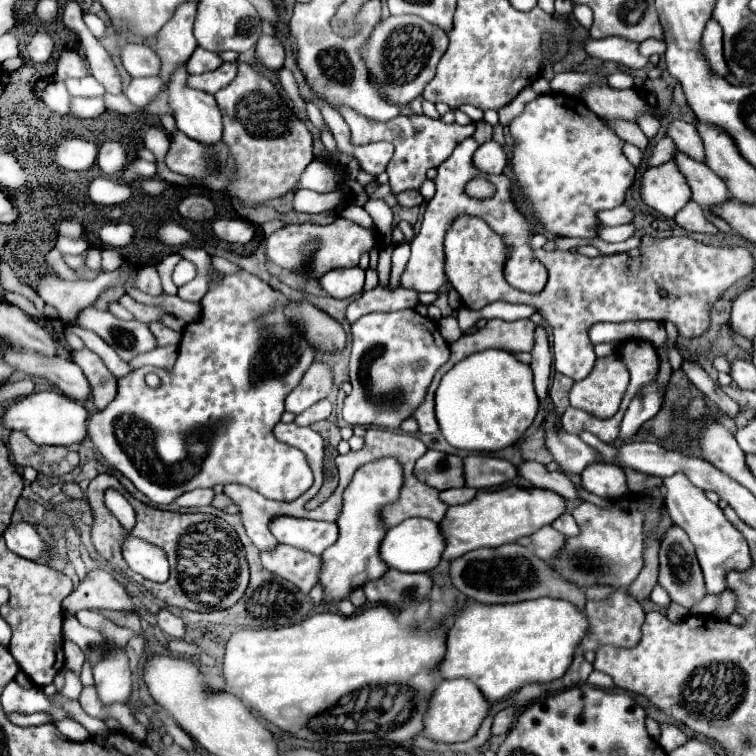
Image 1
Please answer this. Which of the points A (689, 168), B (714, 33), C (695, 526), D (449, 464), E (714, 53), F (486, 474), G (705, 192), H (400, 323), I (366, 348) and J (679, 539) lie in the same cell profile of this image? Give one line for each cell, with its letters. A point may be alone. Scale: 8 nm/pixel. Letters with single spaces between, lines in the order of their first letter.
A G
B E
C
D
F
H I
J

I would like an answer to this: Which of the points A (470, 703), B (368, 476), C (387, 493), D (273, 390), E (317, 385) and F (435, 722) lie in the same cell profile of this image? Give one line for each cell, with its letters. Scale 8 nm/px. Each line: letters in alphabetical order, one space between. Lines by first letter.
A F
B C
D
E

